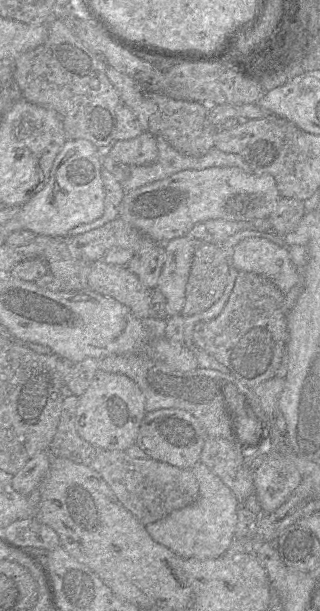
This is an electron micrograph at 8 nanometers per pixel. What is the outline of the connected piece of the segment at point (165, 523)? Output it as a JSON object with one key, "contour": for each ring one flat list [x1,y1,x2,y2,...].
{"contour":[[201,460,190,468,198,483,198,496,187,506,145,525,157,543,169,548,183,559,214,559,225,554,235,539,237,510,240,501,223,481]]}

